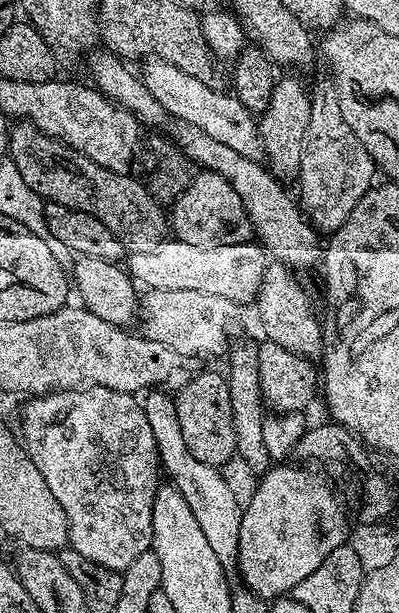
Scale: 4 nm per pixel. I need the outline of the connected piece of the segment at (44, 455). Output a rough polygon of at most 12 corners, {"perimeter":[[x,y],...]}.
{"perimeter":[[132,394],[35,395],[21,440],[70,548],[152,548],[158,447]]}

